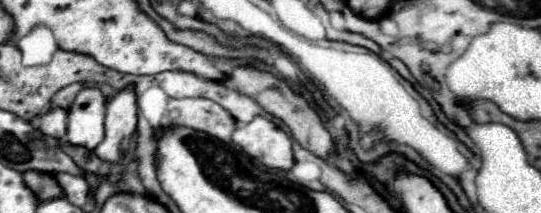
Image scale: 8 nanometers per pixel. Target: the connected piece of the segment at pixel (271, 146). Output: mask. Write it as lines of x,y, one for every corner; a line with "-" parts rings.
255,117
245,127
235,129
233,141
259,163
275,169
291,169
295,159
289,135
265,117

